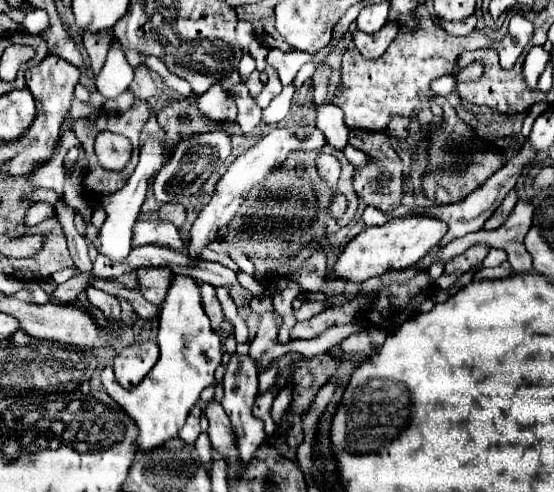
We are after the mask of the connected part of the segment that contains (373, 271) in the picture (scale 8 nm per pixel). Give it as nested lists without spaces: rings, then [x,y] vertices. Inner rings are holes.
[[[407,213],[405,217],[393,219],[381,227],[367,227],[347,243],[347,247],[339,255],[333,275],[361,283],[365,279],[383,275],[391,269],[405,269],[417,263],[421,257],[425,257],[425,253],[429,253],[433,247],[437,247],[445,231],[447,225],[443,221],[429,215],[415,215],[415,213]]]

